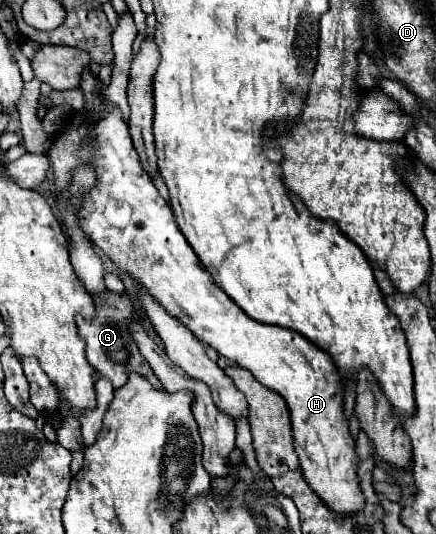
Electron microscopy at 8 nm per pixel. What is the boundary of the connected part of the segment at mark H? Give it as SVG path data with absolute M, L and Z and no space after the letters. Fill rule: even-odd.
M90 69L82 73L80 89L84 93L84 123L74 131L60 133L48 151L56 197L62 199L62 193L68 193L78 161L94 165L96 185L80 197L78 205L84 233L118 269L128 273L172 317L188 327L196 339L214 347L224 359L248 369L256 381L284 397L290 411L293 445L306 483L334 513L358 513L362 509L362 489L354 465L356 441L348 431L342 377L332 357L298 331L250 319L218 289L178 229L170 205L160 197L150 175L142 169L122 113L114 107L102 111L106 103L102 93L96 93L96 75ZM84 137L90 137L92 149L82 147Z

